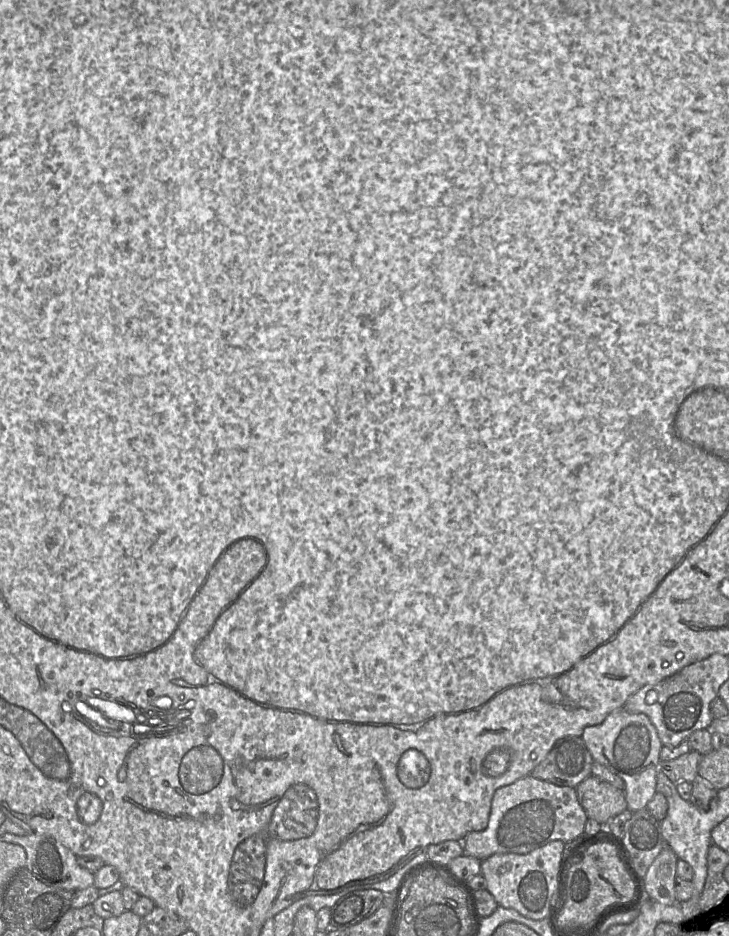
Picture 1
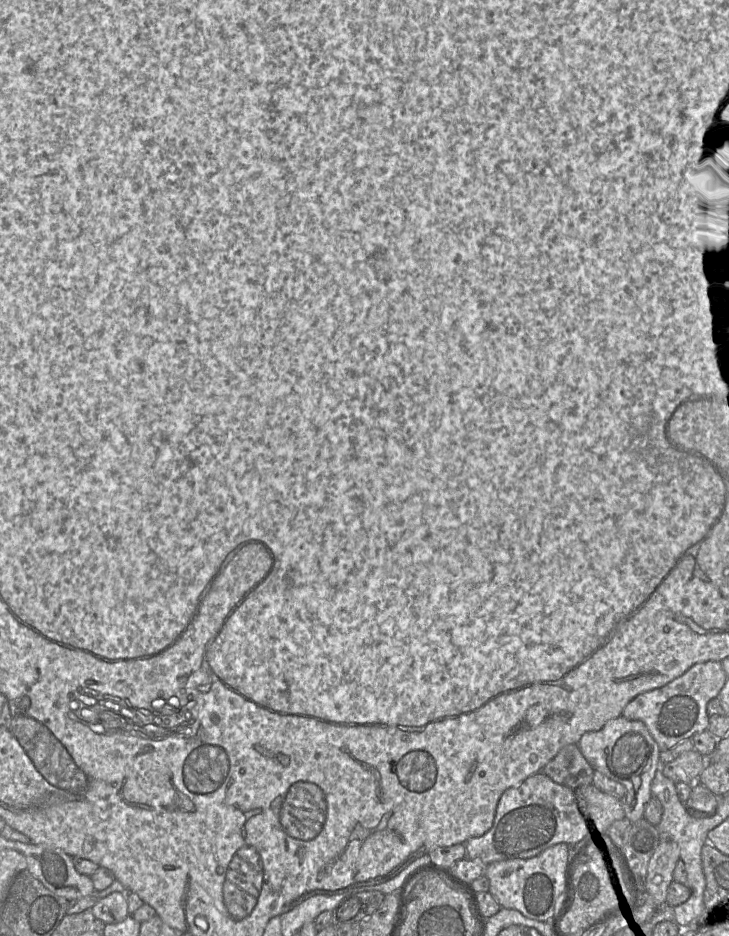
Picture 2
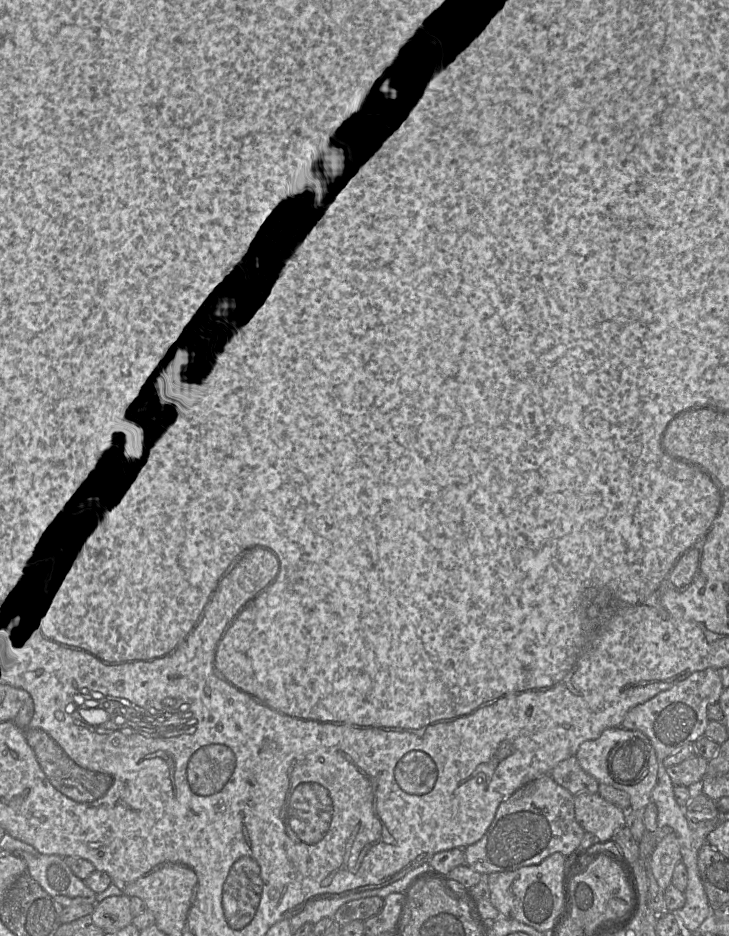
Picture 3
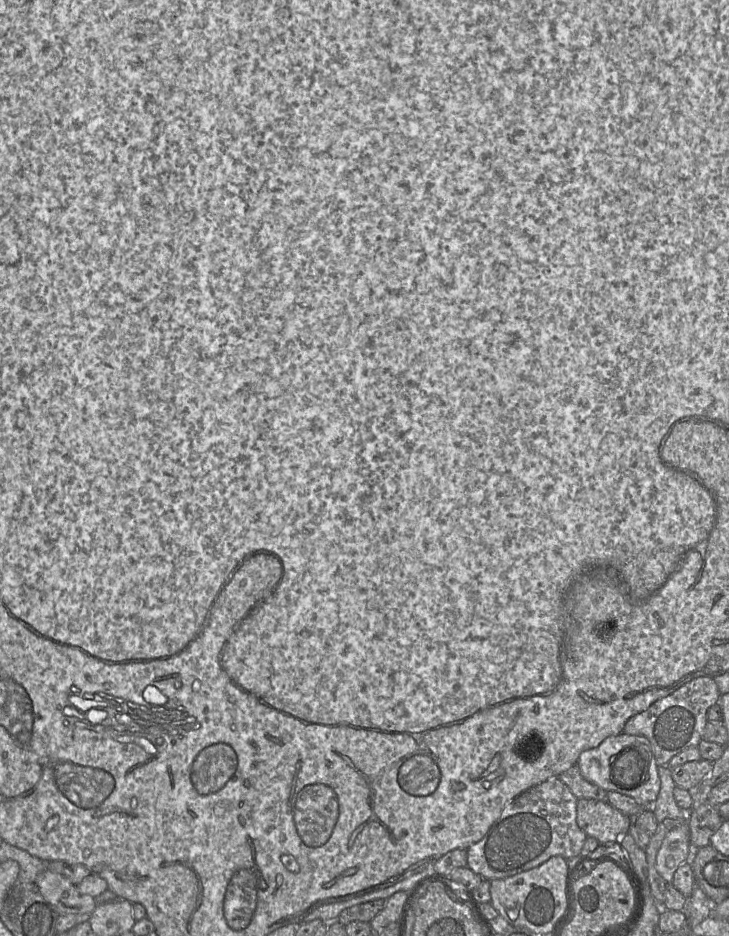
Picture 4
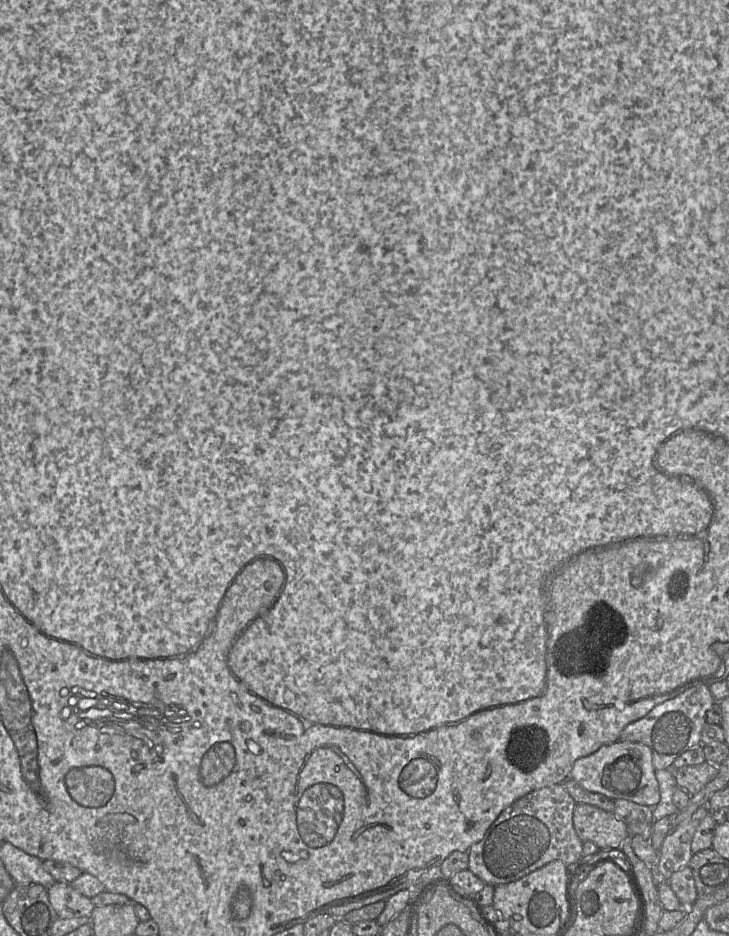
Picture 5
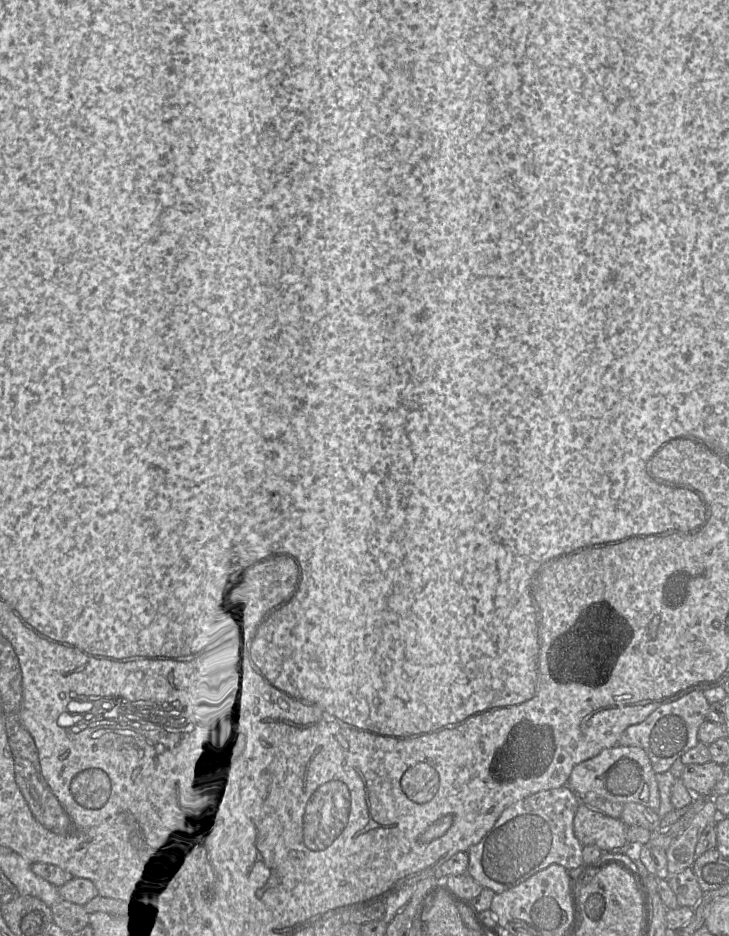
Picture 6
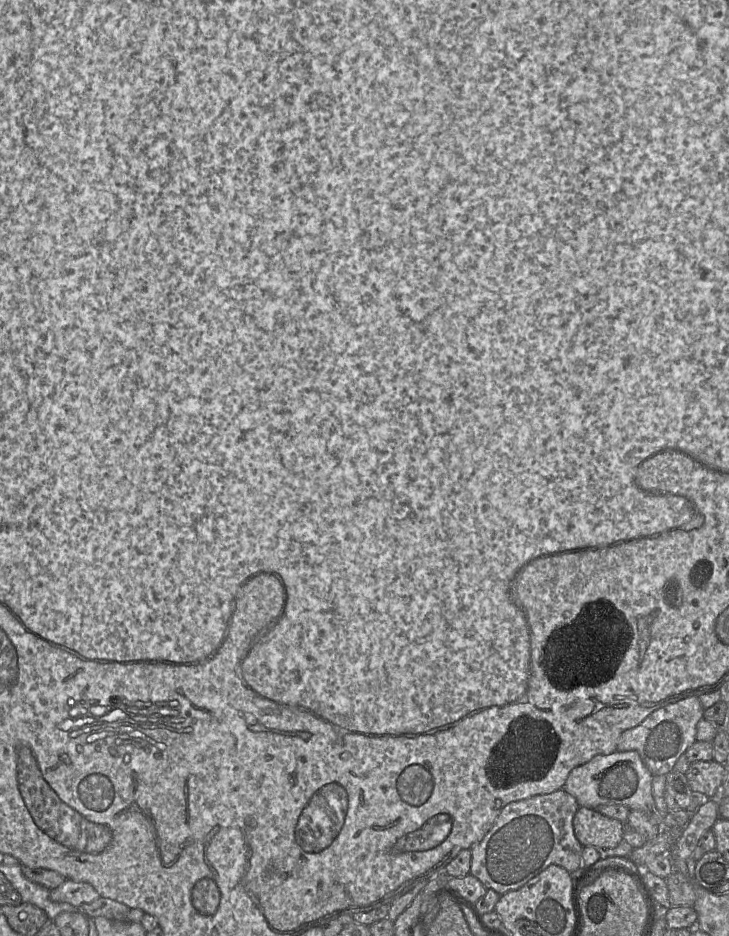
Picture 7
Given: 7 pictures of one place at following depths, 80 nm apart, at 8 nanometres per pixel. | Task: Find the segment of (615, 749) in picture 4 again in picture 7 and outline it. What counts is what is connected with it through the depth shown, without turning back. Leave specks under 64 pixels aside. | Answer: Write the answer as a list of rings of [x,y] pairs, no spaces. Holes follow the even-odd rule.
[[[614,751],[607,755],[597,755],[574,768],[563,789],[575,797],[581,807],[595,809],[600,805],[622,805],[652,816],[653,813],[659,813],[652,795],[652,778],[653,775],[636,751]]]

